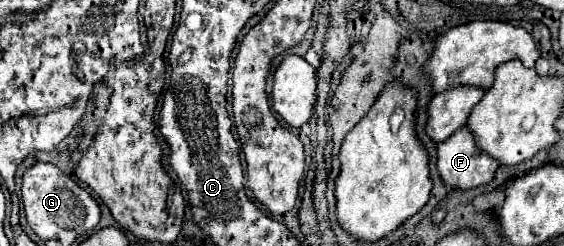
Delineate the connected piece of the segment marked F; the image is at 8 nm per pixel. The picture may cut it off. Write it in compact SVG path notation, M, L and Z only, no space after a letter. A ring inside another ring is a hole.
M467 126L459 128L447 140L437 144L437 168L449 188L477 188L489 184L499 168L499 162L479 150L475 136Z

